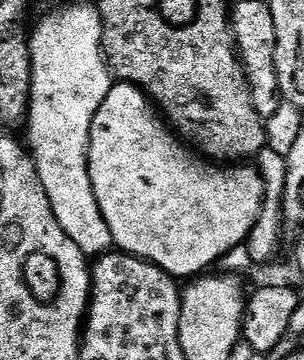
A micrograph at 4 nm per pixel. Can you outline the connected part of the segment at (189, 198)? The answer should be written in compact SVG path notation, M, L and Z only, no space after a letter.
M124 81L114 82L107 97L103 97L103 105L99 105L99 113L95 113L89 142L89 172L101 211L227 211L231 233L240 239L231 245L231 253L252 236L264 204L265 181L256 166L218 165L202 157L174 134L145 92Z

